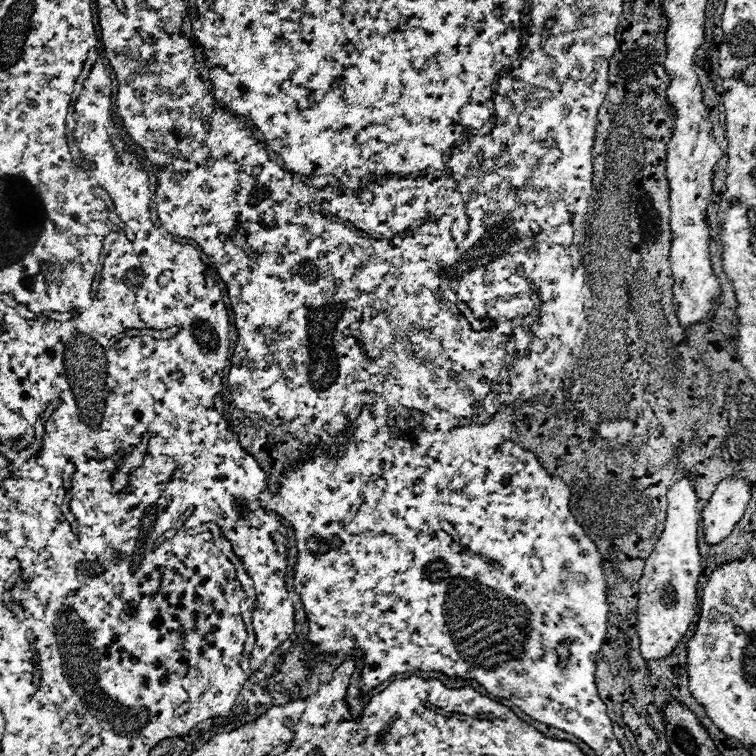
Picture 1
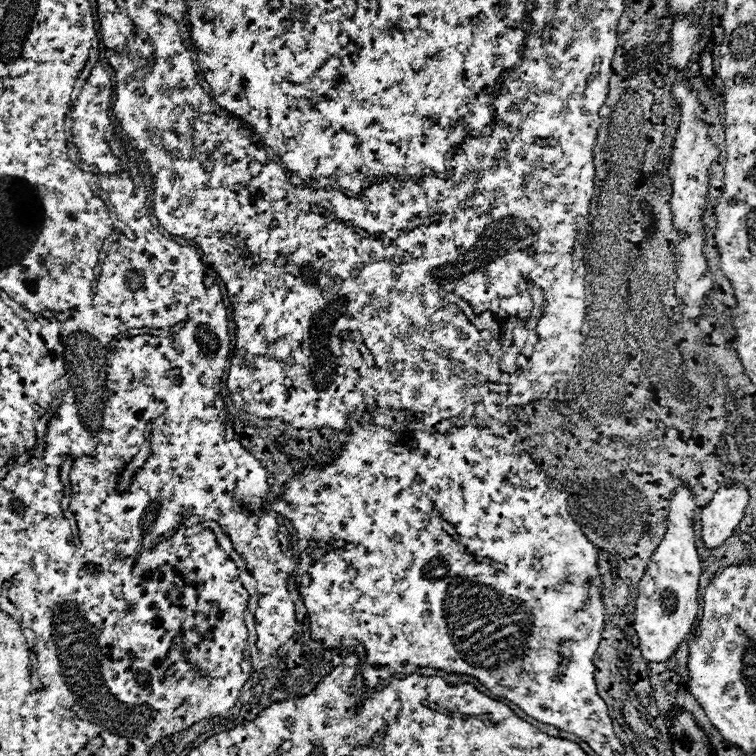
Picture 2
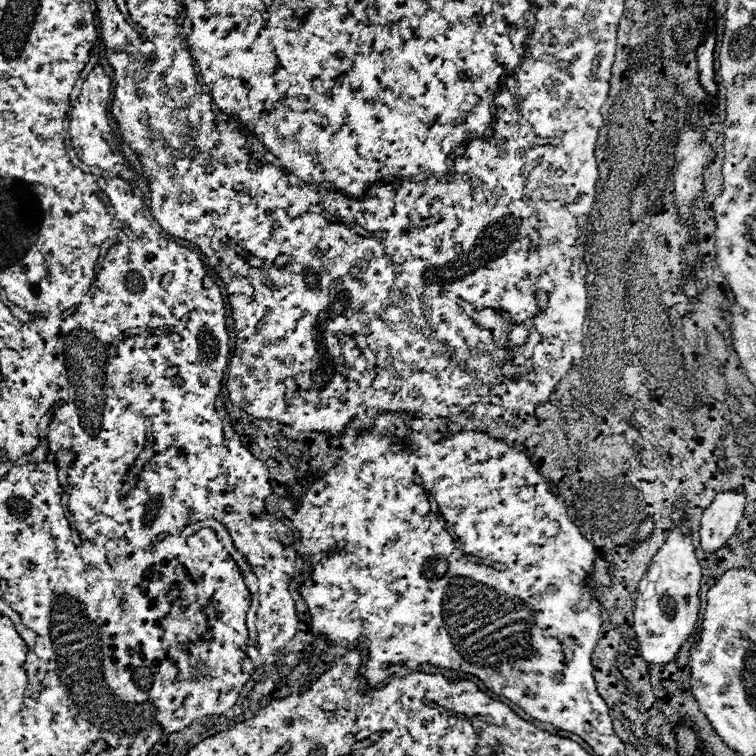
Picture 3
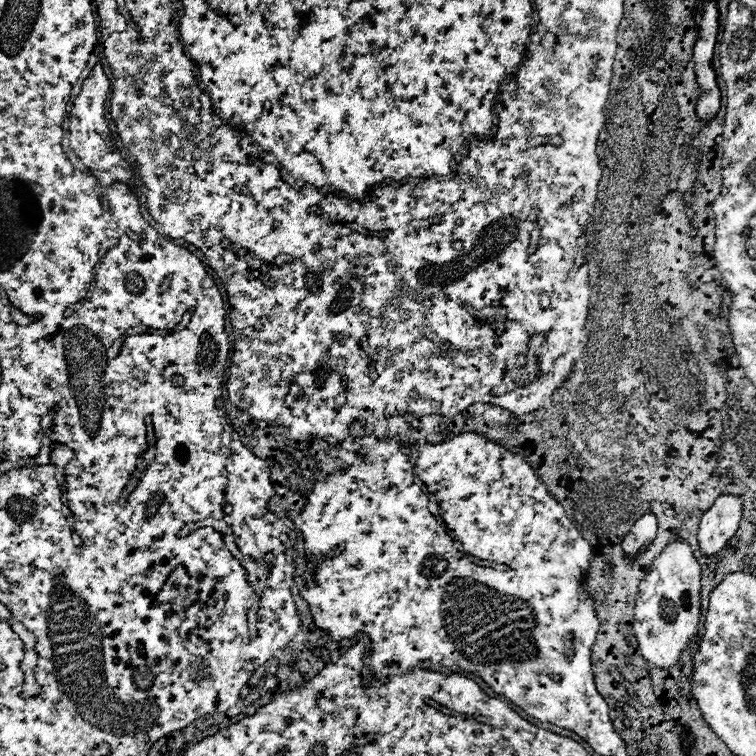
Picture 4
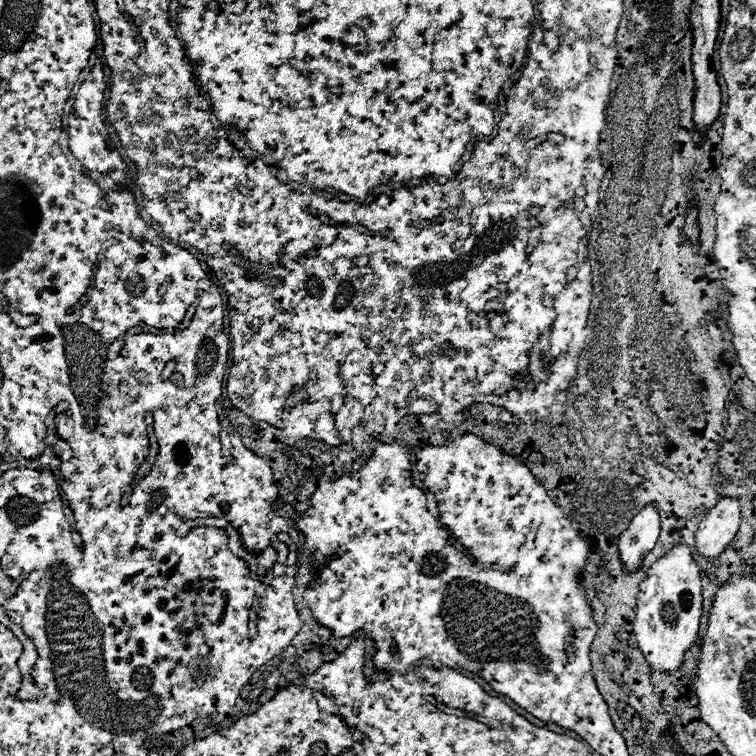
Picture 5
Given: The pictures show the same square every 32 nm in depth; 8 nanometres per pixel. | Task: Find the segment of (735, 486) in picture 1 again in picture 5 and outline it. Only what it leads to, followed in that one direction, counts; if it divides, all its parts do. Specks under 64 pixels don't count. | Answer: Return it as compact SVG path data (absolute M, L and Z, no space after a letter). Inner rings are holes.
M720 498L716 506L702 518L696 530L696 548L702 556L714 558L726 550L740 526L740 502L736 498Z

